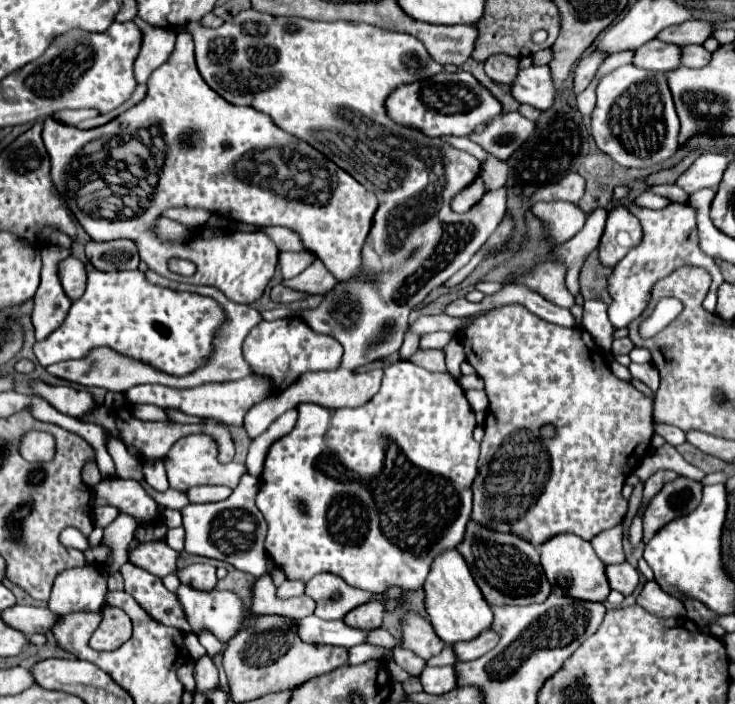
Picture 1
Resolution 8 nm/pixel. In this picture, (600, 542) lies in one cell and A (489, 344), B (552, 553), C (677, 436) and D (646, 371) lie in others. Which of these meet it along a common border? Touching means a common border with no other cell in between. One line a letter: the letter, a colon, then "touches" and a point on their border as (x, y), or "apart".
A: touches (605, 530)
B: touches (597, 554)
C: apart
D: apart

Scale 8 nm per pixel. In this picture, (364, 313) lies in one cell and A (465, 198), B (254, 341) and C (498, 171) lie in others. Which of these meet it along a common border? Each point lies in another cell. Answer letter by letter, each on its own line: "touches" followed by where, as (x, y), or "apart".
A: touches (460, 190)
B: touches (314, 332)
C: touches (495, 189)

